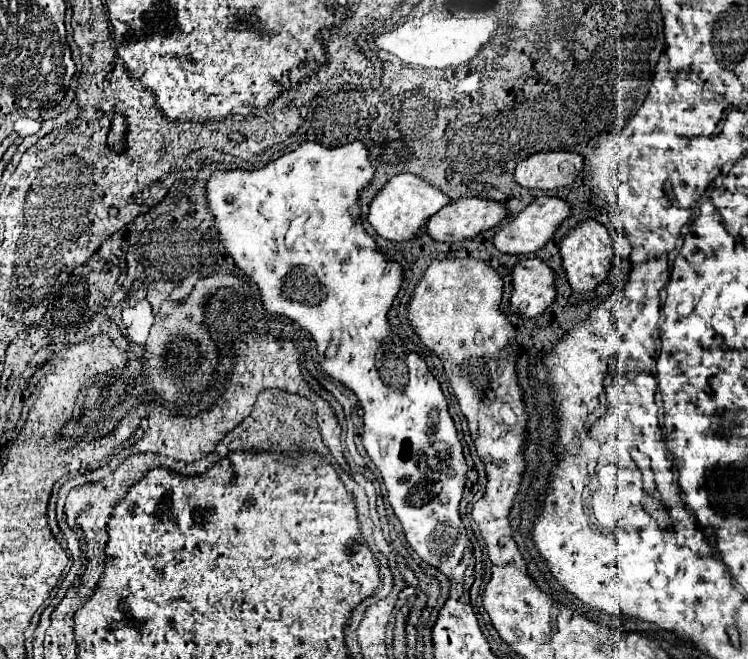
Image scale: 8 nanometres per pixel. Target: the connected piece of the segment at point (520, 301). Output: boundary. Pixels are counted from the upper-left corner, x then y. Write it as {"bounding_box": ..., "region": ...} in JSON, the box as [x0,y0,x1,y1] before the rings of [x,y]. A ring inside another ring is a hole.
{"bounding_box":[511,259,555,317],"region":[[[525,259],[513,267],[511,311],[519,317],[539,317],[555,301],[555,271],[539,261]]]}

